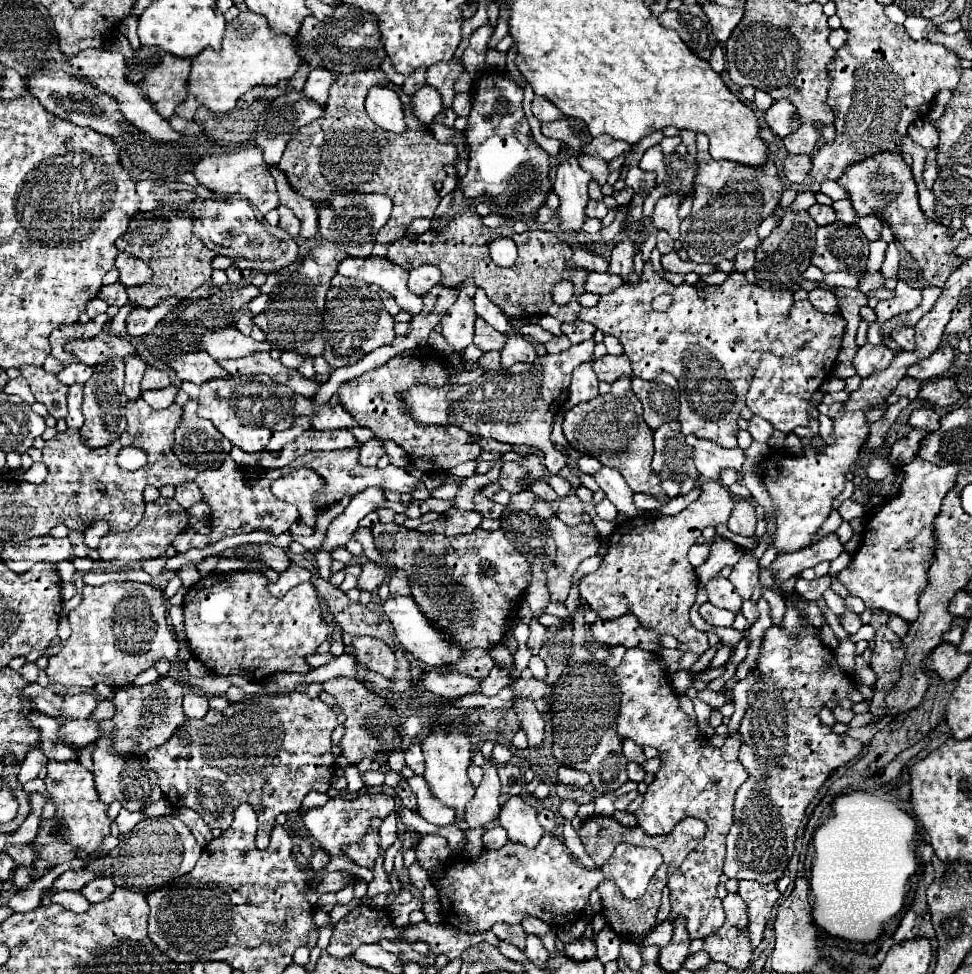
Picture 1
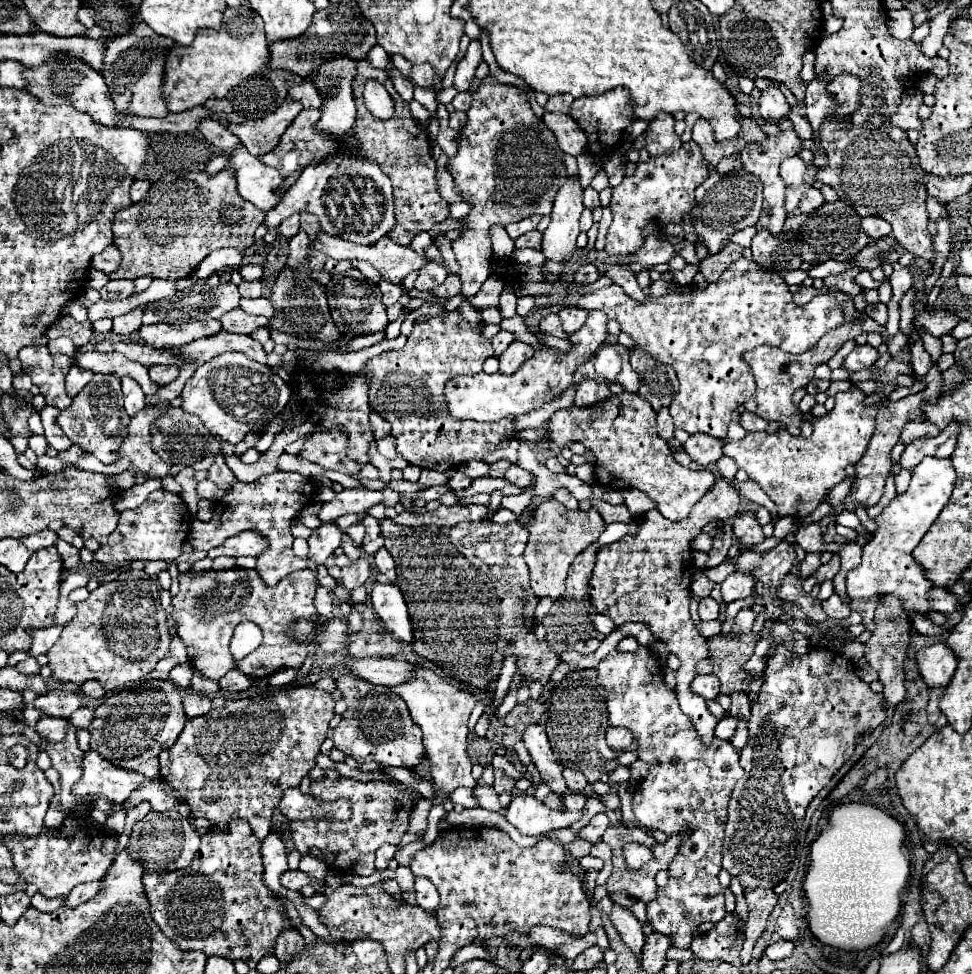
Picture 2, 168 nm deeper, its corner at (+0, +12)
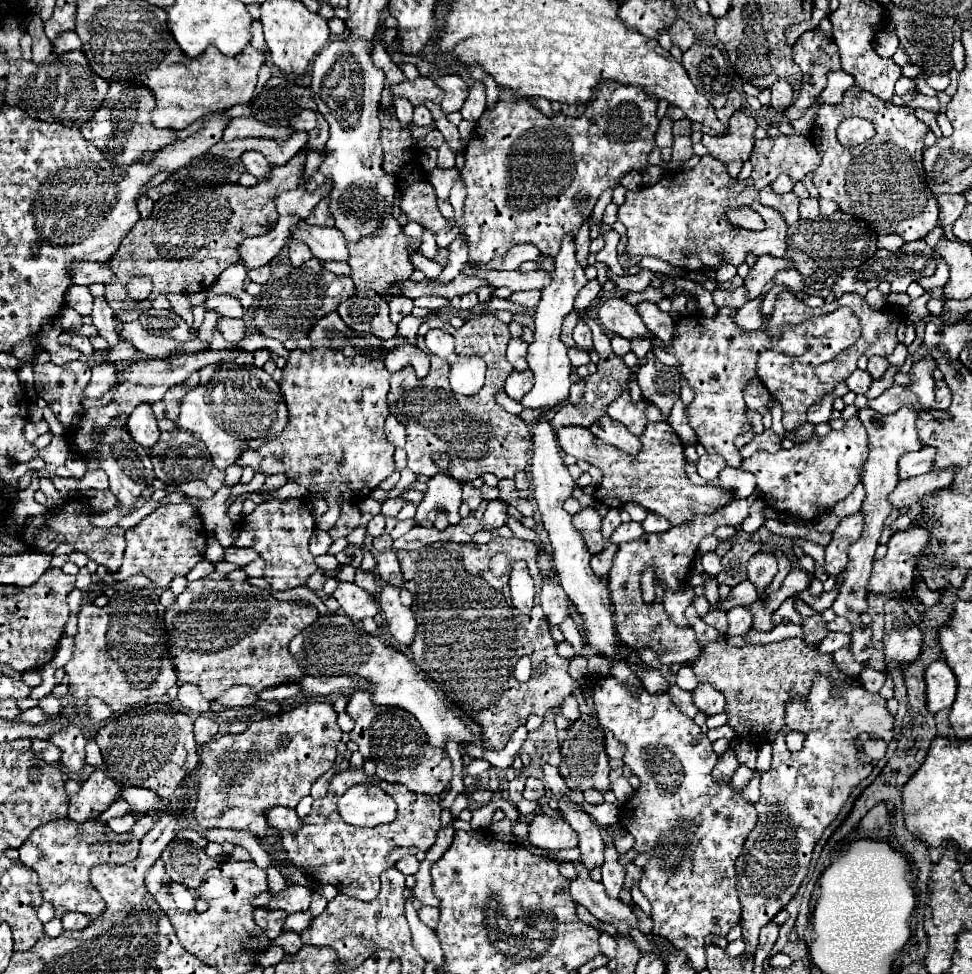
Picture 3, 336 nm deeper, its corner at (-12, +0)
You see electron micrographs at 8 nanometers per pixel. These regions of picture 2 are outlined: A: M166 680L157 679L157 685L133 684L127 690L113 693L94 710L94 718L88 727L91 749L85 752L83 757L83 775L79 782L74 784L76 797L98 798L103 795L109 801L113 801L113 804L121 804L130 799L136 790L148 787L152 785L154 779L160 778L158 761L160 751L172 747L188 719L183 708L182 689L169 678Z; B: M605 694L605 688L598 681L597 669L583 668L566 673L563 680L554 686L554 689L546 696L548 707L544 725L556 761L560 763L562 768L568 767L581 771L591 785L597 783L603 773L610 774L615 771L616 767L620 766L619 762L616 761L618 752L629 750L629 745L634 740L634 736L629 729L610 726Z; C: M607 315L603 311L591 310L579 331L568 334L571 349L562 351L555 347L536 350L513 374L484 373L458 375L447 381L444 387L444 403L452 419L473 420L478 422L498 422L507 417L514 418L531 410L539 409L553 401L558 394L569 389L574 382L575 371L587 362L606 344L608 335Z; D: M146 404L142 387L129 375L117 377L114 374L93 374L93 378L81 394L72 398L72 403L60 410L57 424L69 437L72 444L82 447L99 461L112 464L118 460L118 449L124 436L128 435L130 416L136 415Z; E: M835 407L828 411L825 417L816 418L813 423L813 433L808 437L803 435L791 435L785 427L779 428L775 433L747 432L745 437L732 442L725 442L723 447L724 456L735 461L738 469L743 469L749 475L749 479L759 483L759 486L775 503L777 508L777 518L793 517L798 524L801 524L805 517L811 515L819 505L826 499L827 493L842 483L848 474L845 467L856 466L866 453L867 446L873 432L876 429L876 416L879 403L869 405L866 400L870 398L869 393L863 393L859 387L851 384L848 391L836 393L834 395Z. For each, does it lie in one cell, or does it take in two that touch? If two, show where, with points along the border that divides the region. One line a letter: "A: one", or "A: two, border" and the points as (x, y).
A: two, border (91, 749), (97, 750), (117, 766), (142, 772), (153, 779)
B: two, border (610, 726), (605, 732), (606, 742), (617, 752)
C: one
D: two, border (120, 378), (123, 405), (130, 415)
E: one

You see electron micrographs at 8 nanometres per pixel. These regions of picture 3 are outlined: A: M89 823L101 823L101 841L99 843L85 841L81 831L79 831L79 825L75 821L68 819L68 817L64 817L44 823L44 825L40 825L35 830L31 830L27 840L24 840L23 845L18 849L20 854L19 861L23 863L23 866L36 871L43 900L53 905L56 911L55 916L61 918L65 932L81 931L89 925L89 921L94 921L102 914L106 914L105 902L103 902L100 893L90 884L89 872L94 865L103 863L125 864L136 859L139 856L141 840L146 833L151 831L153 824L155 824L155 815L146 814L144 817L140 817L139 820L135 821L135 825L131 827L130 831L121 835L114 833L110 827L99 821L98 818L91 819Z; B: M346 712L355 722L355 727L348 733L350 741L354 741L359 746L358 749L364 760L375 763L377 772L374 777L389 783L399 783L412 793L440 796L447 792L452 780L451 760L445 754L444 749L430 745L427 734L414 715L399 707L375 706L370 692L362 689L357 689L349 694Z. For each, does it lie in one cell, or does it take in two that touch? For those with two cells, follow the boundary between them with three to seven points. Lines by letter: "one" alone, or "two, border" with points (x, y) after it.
A: two, border (62, 918), (66, 913), (75, 912), (83, 914), (89, 920)
B: one

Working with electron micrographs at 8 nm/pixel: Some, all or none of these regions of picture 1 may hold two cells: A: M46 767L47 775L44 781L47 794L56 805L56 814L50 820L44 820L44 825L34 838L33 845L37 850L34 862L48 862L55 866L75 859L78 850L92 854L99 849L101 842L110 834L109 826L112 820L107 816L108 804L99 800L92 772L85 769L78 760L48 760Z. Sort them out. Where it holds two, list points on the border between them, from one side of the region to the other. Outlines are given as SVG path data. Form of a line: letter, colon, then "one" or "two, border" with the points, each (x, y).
A: one

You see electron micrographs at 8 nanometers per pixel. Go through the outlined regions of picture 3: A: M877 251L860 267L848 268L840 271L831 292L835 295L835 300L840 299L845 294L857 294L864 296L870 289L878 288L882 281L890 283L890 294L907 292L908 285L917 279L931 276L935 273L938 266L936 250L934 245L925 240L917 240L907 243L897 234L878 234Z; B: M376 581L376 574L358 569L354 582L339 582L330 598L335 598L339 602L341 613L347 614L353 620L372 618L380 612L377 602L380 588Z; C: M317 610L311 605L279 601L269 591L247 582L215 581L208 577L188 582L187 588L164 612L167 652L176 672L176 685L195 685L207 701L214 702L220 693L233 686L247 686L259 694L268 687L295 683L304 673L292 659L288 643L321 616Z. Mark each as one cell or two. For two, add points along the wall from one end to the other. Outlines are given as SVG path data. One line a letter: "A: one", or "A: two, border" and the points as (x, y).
A: two, border (906, 242), (896, 250), (877, 248)
B: two, border (354, 581), (368, 594), (376, 598)
C: one

